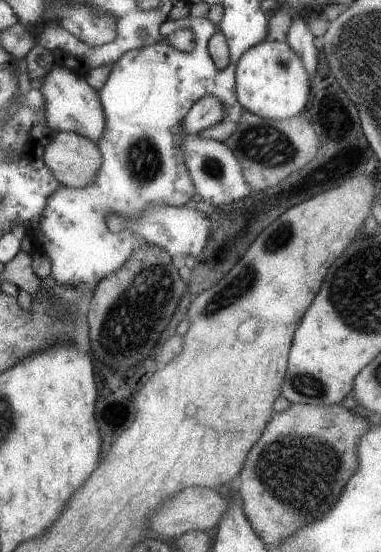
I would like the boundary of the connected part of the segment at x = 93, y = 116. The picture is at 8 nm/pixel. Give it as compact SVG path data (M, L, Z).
M55 64L43 75L41 81L39 90L44 95L46 125L58 132L76 133L97 144L104 131L104 113L97 91L86 84L84 77Z

